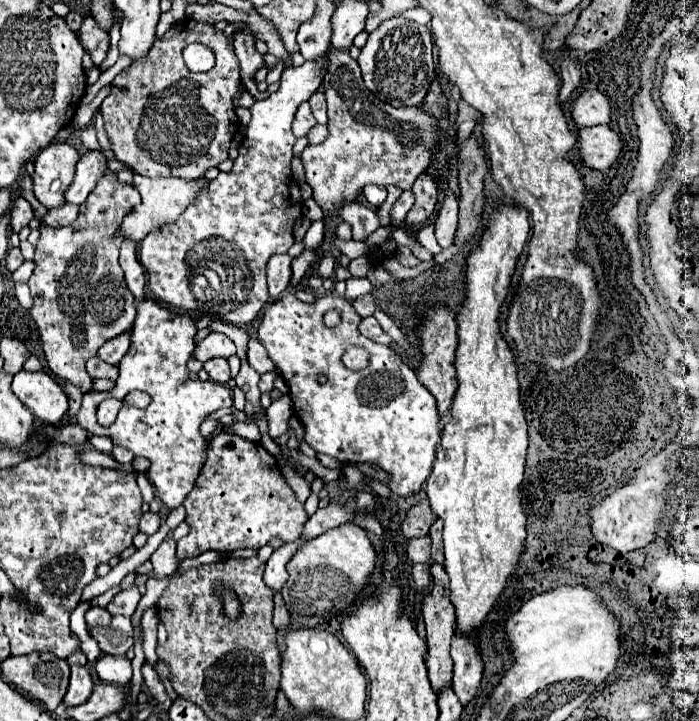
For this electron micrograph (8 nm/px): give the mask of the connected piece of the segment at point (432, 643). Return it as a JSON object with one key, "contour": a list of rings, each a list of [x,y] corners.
{"contour":[[[433,563],[431,573],[433,573],[433,587],[423,599],[423,621],[425,621],[425,629],[427,629],[427,647],[429,647],[427,649],[429,679],[431,679],[433,691],[437,695],[441,695],[441,691],[445,687],[451,687],[451,681],[453,681],[453,659],[449,655],[449,647],[451,647],[451,639],[455,635],[455,609],[453,609],[453,603],[449,601],[449,579],[447,579],[443,565]]]}

